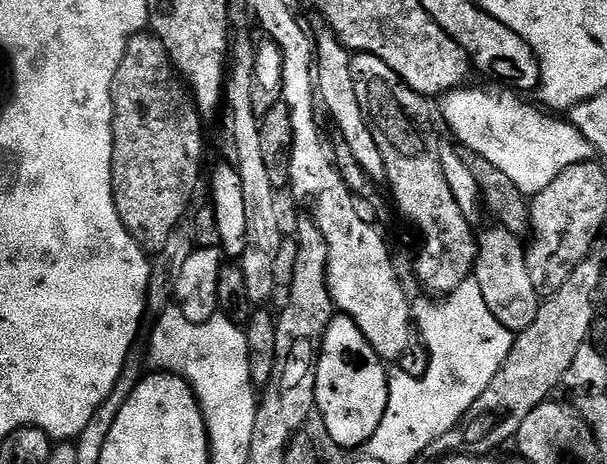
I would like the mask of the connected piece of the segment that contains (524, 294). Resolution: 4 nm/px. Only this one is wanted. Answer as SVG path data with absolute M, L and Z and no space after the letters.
M503 227L495 228L479 234L474 276L478 287L482 287L482 299L486 299L486 307L494 311L494 319L498 319L502 327L515 335L534 323L534 315L538 315L542 298L536 292L534 283L530 283L530 271L525 263L526 249L521 238Z

